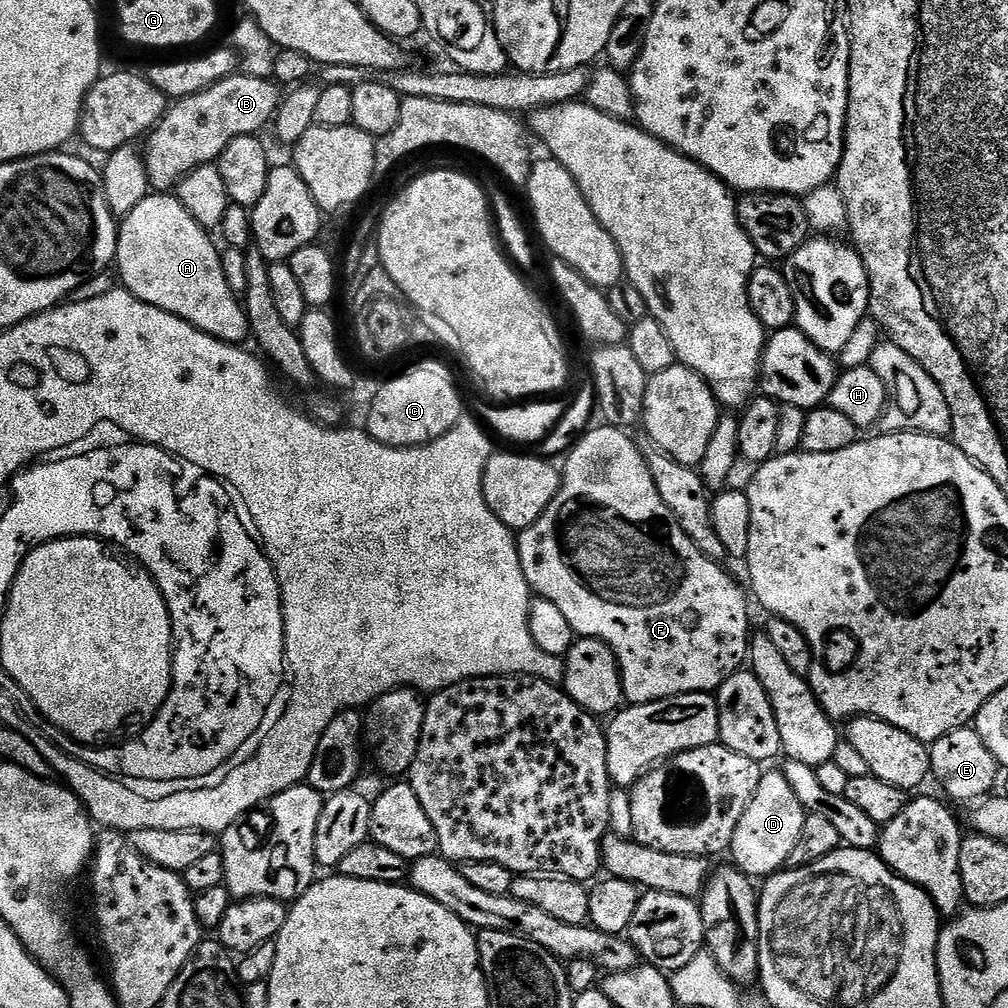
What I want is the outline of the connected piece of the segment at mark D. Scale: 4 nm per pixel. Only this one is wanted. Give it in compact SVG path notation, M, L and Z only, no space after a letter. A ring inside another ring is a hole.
M761 771L758 790L750 798L738 826L734 830L730 849L731 863L750 878L767 878L781 871L790 858L790 850L802 838L802 822L805 818L802 802L798 802L790 782L786 782L783 771Z

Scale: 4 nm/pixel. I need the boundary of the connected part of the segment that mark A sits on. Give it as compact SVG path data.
M149 194L145 200L138 202L138 206L134 206L134 210L130 210L128 216L119 221L114 268L118 273L119 283L142 302L158 306L222 342L240 346L250 336L248 314L241 297L230 290L221 253L218 248L216 252L208 236L211 235L201 224L194 222L186 206L182 206L175 195Z

